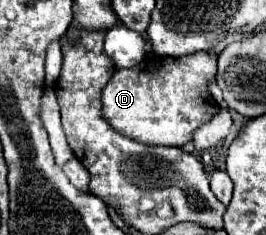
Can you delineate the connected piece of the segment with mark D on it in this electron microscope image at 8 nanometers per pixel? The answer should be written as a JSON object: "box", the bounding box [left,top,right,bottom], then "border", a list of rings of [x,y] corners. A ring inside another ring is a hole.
{"box":[101,52,217,146],"border":[[[197,52],[179,58],[166,57],[165,62],[157,59],[143,61],[143,66],[133,66],[129,69],[117,69],[101,92],[103,102],[103,118],[119,132],[131,140],[149,146],[183,146],[191,140],[191,132],[207,122],[215,114],[215,100],[207,90],[207,82],[215,78],[217,72],[217,58],[209,52]]]}

